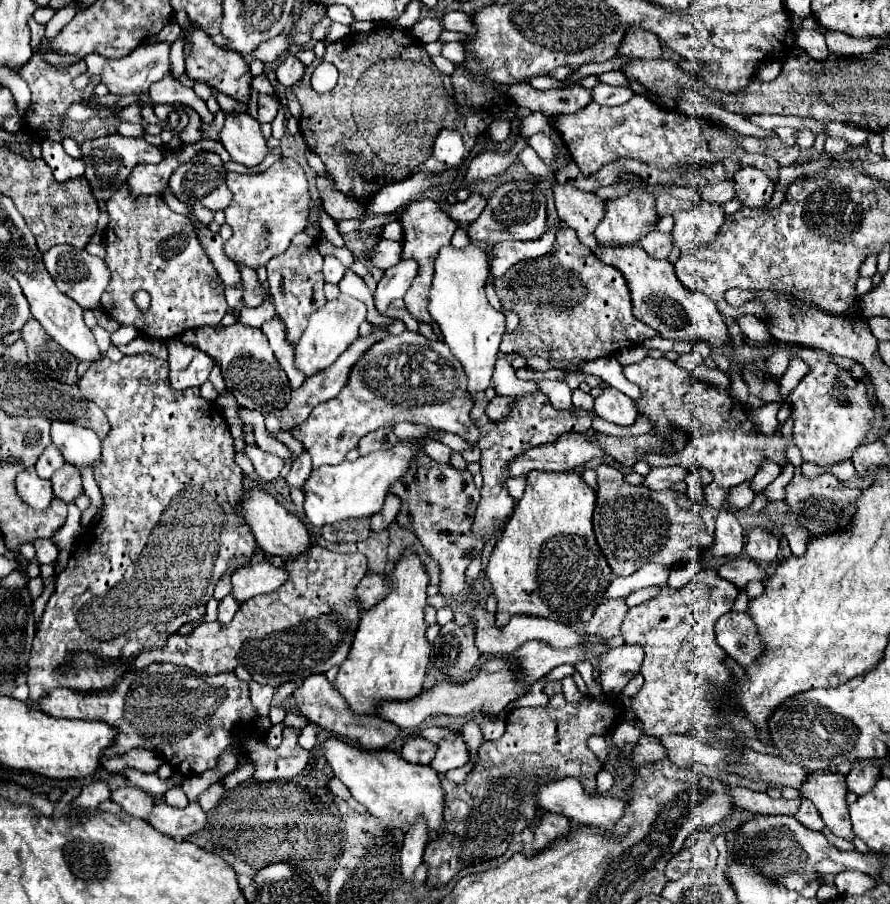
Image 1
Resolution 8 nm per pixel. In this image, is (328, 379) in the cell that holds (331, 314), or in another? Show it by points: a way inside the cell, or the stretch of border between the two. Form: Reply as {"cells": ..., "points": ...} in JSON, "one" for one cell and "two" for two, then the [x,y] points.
{"cells":"two","points":[[306,377],[317,375],[319,372],[329,368],[329,366],[332,366],[350,348],[350,345],[353,345],[353,342],[360,337]]}

